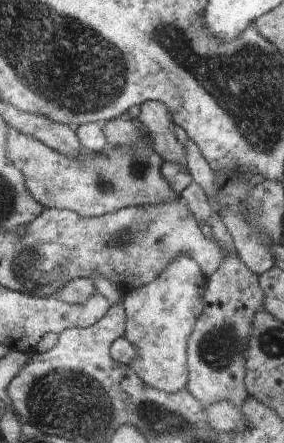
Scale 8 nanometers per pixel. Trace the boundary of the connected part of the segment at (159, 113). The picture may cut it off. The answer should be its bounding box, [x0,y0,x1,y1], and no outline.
[138,100,188,168]

